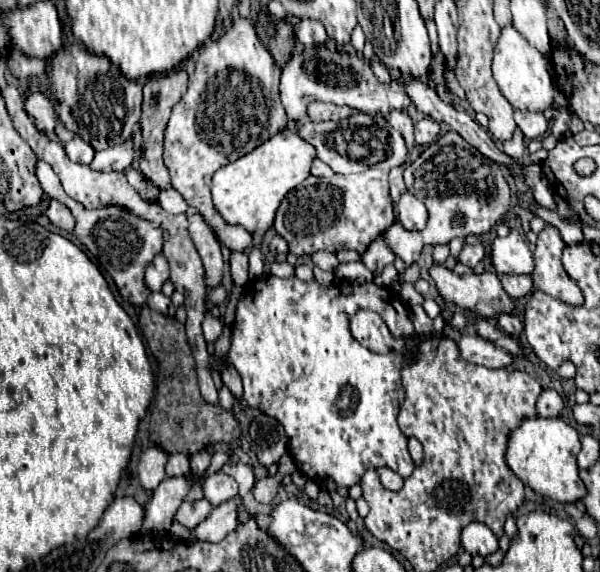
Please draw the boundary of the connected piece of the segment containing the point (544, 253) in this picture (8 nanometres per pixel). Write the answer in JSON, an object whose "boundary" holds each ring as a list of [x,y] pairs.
{"boundary":[[[548,225],[542,233],[538,233],[532,279],[536,289],[552,295],[554,299],[560,299],[568,305],[582,305],[582,293],[578,285],[568,277],[560,261],[564,247],[566,245],[556,227]]]}

